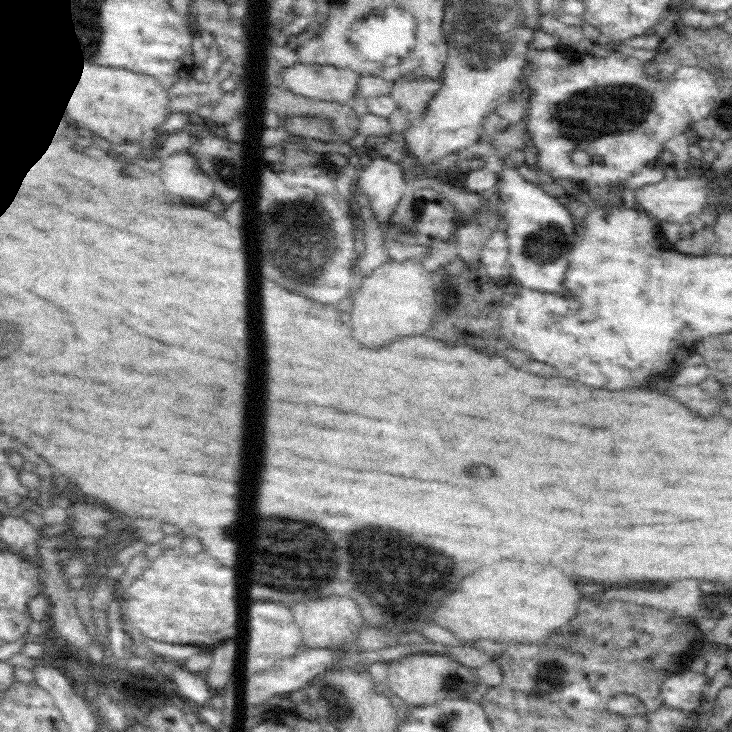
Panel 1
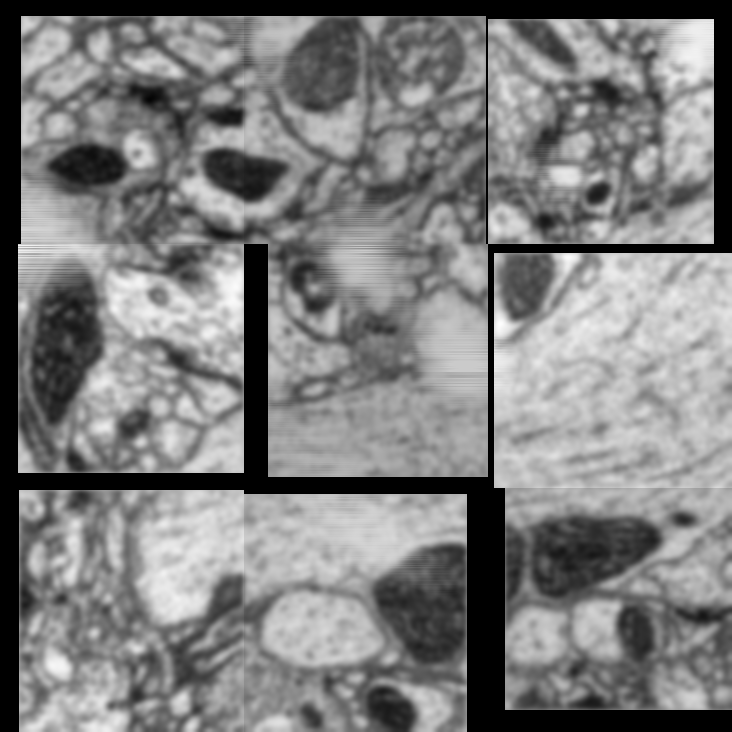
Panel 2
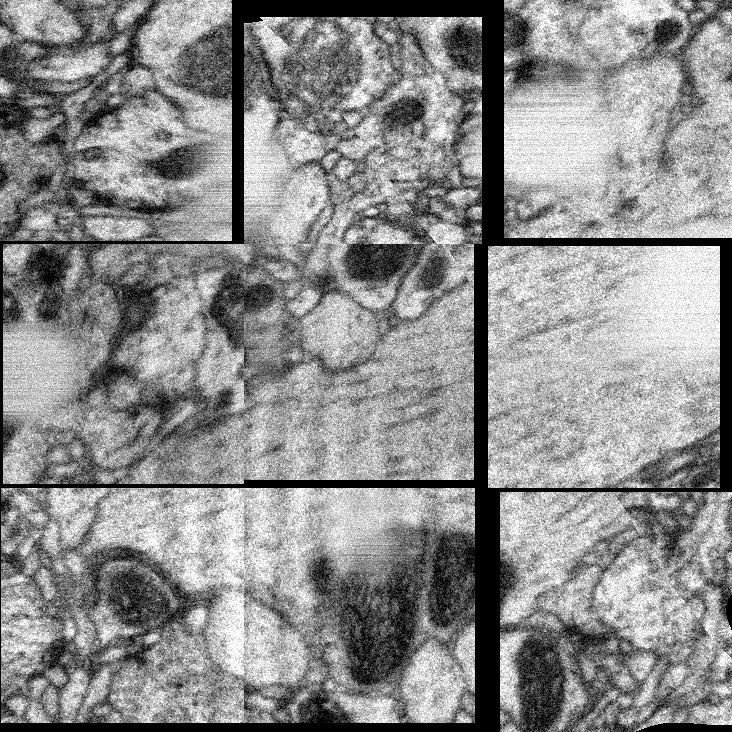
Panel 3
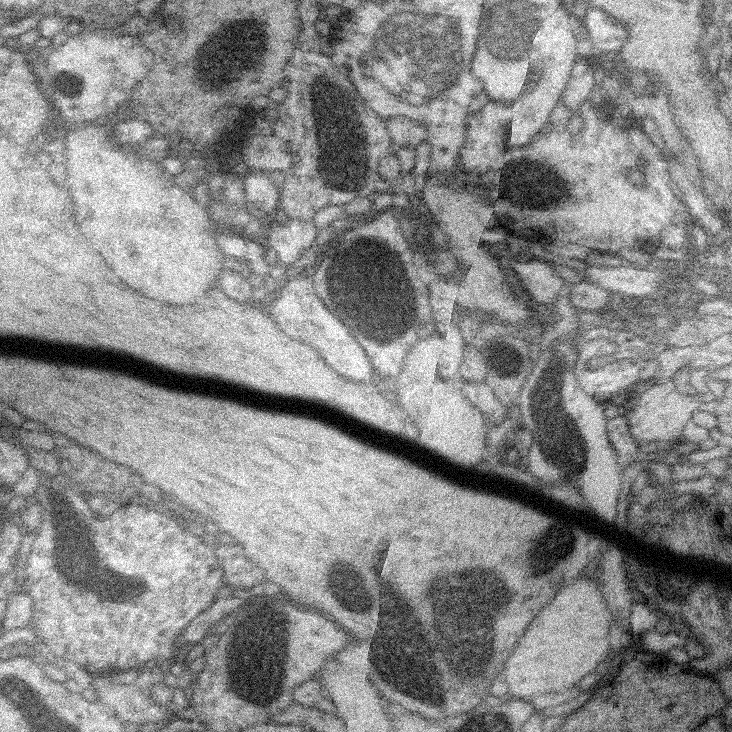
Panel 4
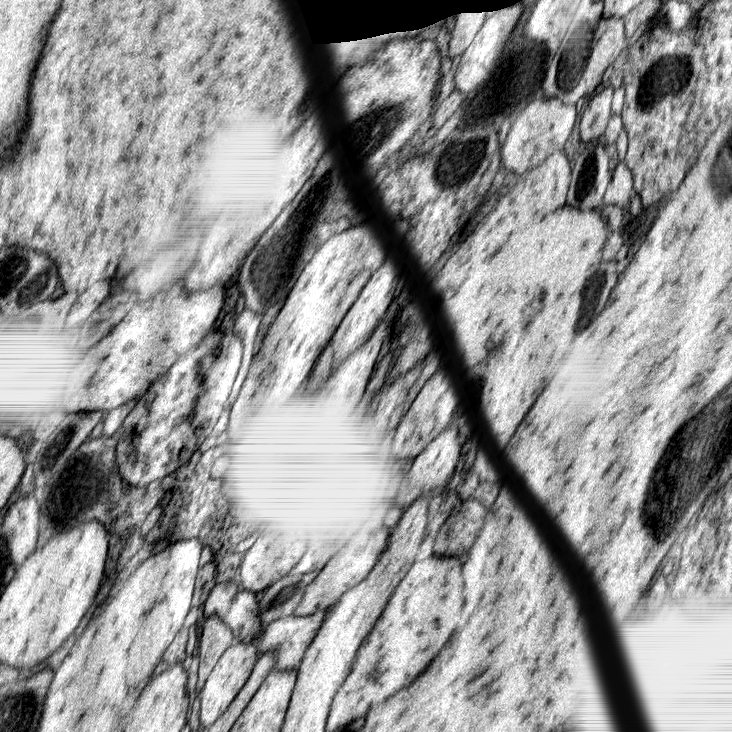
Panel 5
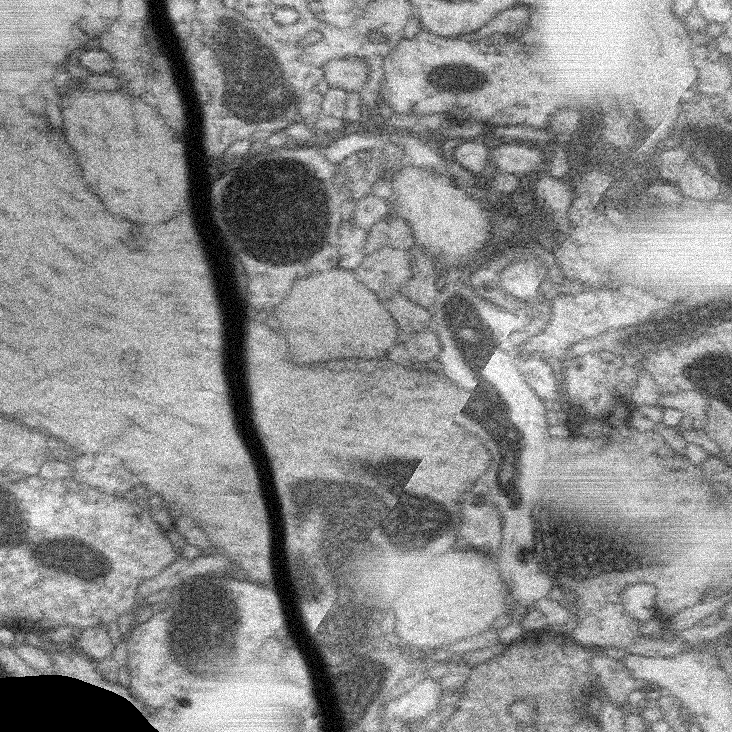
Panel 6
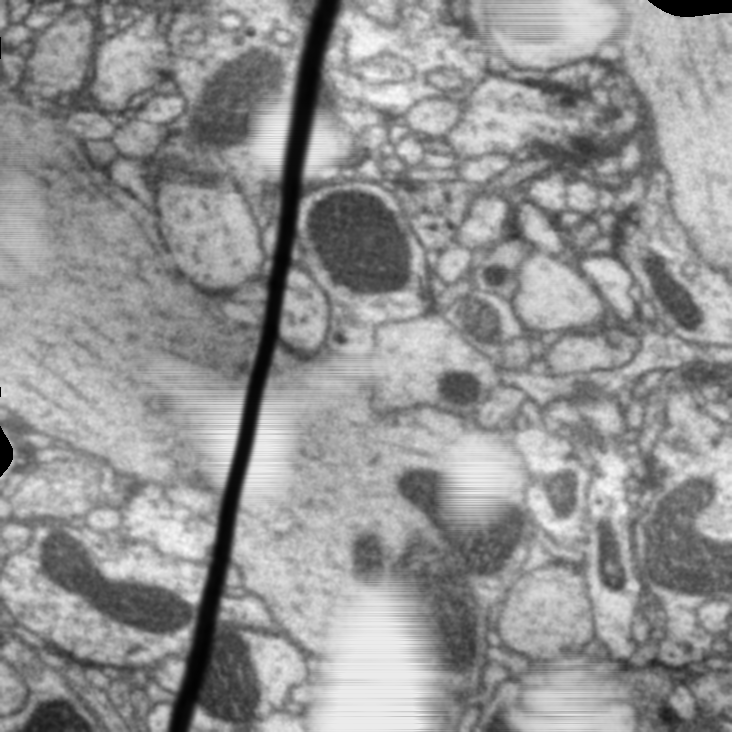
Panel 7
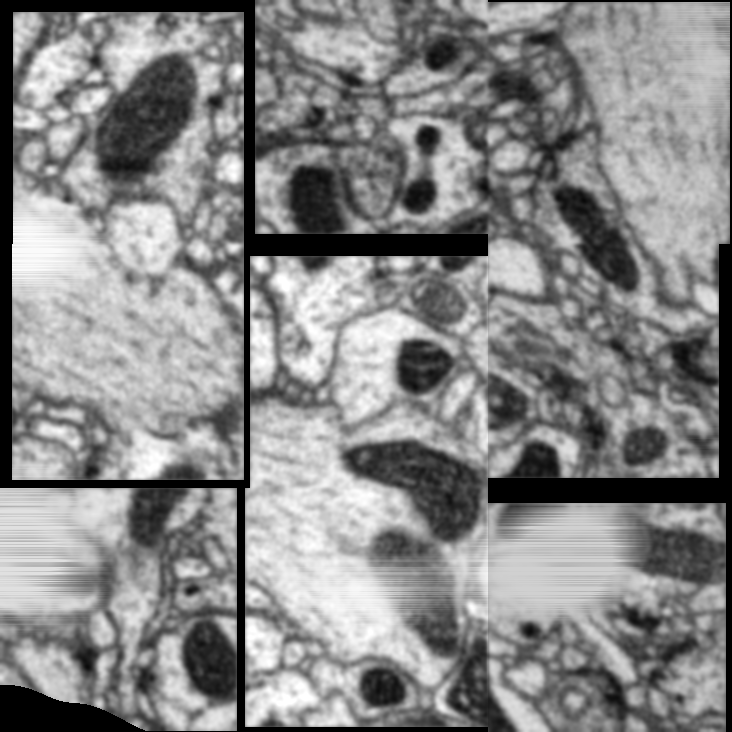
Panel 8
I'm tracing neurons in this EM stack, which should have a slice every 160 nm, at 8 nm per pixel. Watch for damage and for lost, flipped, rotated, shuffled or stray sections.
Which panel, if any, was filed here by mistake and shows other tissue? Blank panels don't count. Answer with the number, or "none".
5

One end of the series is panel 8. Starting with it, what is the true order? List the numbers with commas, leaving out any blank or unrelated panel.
8, 7, 6, 4, 3, 2, 1

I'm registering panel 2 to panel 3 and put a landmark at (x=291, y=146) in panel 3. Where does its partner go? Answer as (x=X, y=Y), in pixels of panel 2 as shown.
(x=376, y=129)

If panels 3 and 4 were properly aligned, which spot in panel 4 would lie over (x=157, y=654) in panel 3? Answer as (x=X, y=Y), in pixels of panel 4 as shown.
(x=655, y=649)

